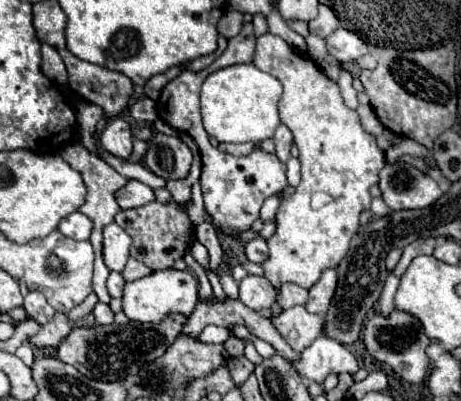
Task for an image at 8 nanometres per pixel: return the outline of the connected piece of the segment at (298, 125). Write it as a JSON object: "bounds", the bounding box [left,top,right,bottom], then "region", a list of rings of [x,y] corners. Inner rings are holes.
{"bounds":[254,33,386,289],"region":[[[272,33],[260,35],[256,41],[254,65],[274,75],[284,85],[284,95],[278,103],[280,119],[292,131],[294,143],[300,151],[298,159],[302,163],[302,181],[296,187],[296,193],[284,197],[280,203],[276,213],[276,233],[266,241],[270,255],[262,267],[266,271],[266,279],[276,289],[280,289],[282,283],[296,283],[304,289],[310,289],[318,283],[324,269],[338,267],[338,263],[348,253],[350,239],[358,231],[358,217],[362,211],[370,209],[370,187],[378,183],[378,173],[386,165],[384,151],[380,151],[376,145],[374,135],[364,131],[358,113],[344,105],[338,85],[328,79],[312,59],[296,53],[290,45],[286,45],[282,37]]]}

